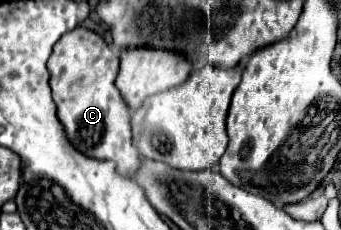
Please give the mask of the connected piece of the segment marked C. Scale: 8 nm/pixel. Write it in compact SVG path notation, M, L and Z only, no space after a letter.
M75 28L55 44L49 58L53 102L57 104L57 116L65 126L71 144L99 160L113 160L117 172L131 178L141 164L141 154L131 142L131 110L123 104L123 96L115 88L115 76L119 70L119 58L109 44L87 28Z

